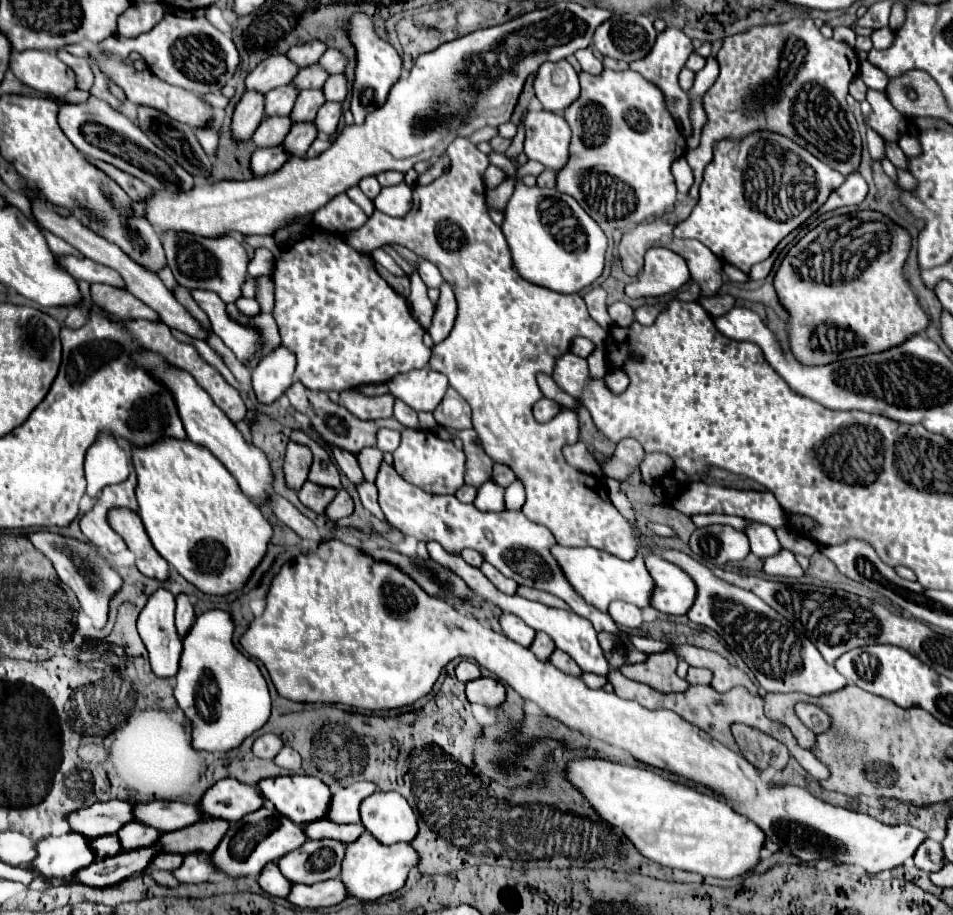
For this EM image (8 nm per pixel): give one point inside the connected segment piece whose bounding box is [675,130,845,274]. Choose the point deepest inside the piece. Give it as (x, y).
(750, 200)

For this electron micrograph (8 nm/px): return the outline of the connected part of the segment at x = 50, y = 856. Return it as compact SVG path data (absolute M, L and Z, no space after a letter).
M67 832L63 836L49 836L37 844L37 858L31 862L37 872L41 872L47 880L49 876L57 876L57 880L65 880L65 876L71 876L77 872L77 868L83 868L85 864L91 864L97 860L95 850L91 848L91 838L79 834L79 832Z

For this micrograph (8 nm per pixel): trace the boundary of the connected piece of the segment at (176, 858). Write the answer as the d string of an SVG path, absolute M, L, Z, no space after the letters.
M165 852L165 856L155 856L151 864L161 870L173 872L173 870L177 870L177 868L183 864L183 858L185 858L183 854L167 854L167 852Z

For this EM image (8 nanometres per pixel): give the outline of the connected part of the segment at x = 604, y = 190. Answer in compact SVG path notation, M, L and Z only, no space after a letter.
M603 70L601 76L589 76L587 72L581 72L579 80L581 96L569 108L565 108L565 120L573 130L573 138L571 158L557 172L557 190L573 196L605 232L629 230L631 222L641 224L649 216L663 214L677 200L671 164L673 160L681 158L687 148L675 120L667 112L663 92L633 70Z

